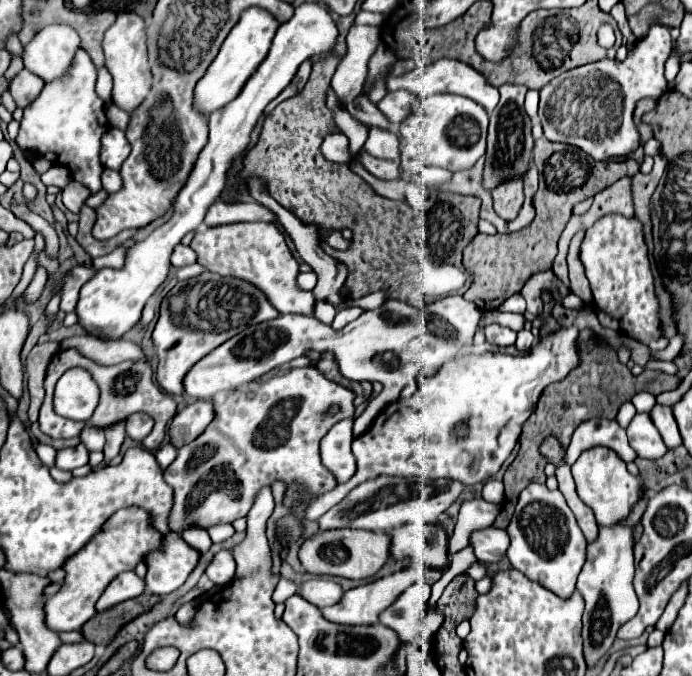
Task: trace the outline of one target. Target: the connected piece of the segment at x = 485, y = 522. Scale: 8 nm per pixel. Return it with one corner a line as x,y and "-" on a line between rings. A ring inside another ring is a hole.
472,498
472,500
464,500
460,506
460,514
456,518
456,528
454,534
448,542
448,554
451,555
456,550
462,550
468,546
468,538
474,530
482,530
494,524
496,516
500,512
500,506
490,504
482,498

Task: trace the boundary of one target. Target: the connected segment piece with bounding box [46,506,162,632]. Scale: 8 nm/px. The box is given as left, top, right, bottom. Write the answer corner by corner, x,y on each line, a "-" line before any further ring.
130,506
118,510
110,522
106,522
106,530
92,538
78,554
66,560
66,580
60,590
48,598
46,602
46,624
54,632
64,630
80,630
86,620
96,614
96,602
102,596
102,590
122,572
134,570
138,562
144,562
146,554
158,550
162,546
162,534
152,526
152,514
148,510

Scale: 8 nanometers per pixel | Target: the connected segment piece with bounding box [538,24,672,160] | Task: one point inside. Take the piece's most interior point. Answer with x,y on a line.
591,107

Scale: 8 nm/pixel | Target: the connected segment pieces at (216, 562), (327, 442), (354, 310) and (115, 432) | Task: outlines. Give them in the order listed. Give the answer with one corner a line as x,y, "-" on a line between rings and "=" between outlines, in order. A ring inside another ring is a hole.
222,550
214,556
214,560
210,562
210,566
206,568
206,574
210,576
210,580
216,584
216,586
224,586
228,584
234,574
236,574
236,562
234,562
234,556
230,550
=
354,416
336,422
330,432
322,438
320,456
322,464
336,476
338,484
346,482
350,474
356,472
354,456
350,452
350,432
352,432
=
344,304
338,312
336,312
336,318
334,318
334,322
332,322
332,328
344,328
348,322
352,322
352,320
356,320
360,314
362,314
364,310
360,308
360,306
350,306
350,304
=
114,422
116,426
112,428
104,428
104,434
106,434
106,446
104,446
104,462
112,460
114,456
118,456
120,452
120,446
126,438
126,432
124,432
124,426
126,422

